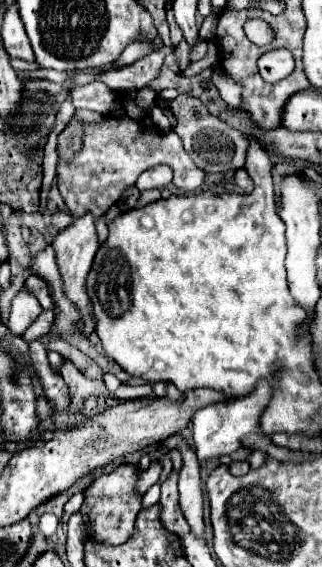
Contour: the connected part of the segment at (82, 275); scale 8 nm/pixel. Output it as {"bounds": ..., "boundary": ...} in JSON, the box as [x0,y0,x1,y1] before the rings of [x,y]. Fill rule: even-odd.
{"bounds":[53,214,97,338],"boundary":[[[85,214],[81,218],[75,218],[73,224],[59,232],[53,240],[53,250],[55,250],[55,260],[57,260],[57,268],[59,268],[59,276],[63,280],[63,292],[67,296],[67,300],[79,310],[79,316],[81,316],[81,322],[83,322],[83,328],[81,328],[81,336],[83,338],[89,338],[93,332],[95,332],[95,318],[93,318],[93,306],[91,306],[91,300],[89,300],[89,294],[87,294],[87,286],[85,286],[85,280],[87,280],[87,274],[91,270],[91,264],[93,264],[93,256],[97,252],[97,230],[95,230],[95,222],[93,222],[93,216],[91,214]]]}

